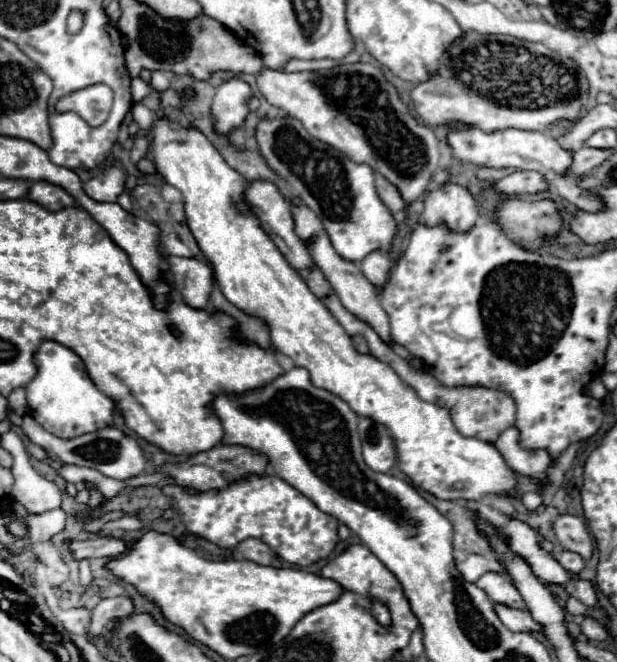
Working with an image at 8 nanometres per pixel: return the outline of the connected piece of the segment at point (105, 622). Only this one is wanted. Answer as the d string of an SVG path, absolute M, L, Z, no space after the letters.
M116 596L116 598L104 598L96 604L92 612L92 622L88 626L88 632L94 636L110 636L116 620L126 618L132 614L134 604L128 596Z

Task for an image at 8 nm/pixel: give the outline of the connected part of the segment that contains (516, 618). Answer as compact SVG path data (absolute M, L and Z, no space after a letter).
M494 604L494 610L498 618L504 622L504 626L514 632L540 632L540 626L532 622L532 616L528 614L528 610L514 610L504 604Z

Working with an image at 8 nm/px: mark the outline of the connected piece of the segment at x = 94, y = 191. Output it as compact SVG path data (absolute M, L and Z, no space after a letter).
M112 166L102 176L88 180L84 184L84 192L96 202L116 202L116 198L124 192L124 180L124 170Z

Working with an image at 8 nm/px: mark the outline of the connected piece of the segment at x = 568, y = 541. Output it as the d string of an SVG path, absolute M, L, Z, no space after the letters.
M562 514L554 520L554 532L556 532L556 538L564 550L576 552L584 560L588 560L592 556L594 544L586 530L584 520L580 520L572 514Z

